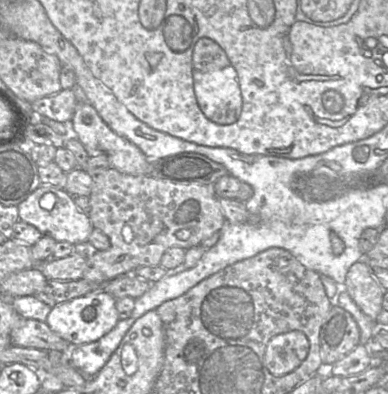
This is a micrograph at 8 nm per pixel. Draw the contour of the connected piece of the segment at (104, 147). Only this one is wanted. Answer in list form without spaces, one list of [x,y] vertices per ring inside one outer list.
[[[83,98],[75,107],[71,128],[90,156],[94,156],[97,153],[106,153],[110,160],[111,168],[130,175],[148,174],[149,159],[136,145],[114,132],[100,117],[95,108]]]

